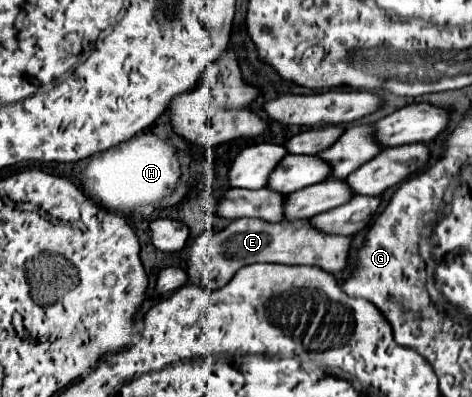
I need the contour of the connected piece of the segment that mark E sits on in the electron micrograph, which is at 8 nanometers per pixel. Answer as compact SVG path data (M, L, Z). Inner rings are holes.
M237 219L227 225L223 231L217 231L209 237L197 237L189 241L191 261L199 267L201 285L205 289L223 287L237 269L249 263L283 263L283 265L315 265L323 271L337 273L345 269L349 237L323 235L315 231L307 219L293 223L265 223L261 219Z

